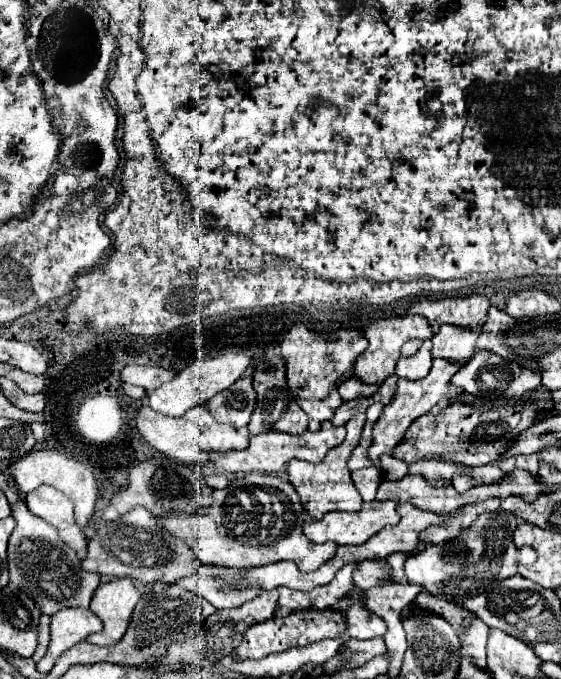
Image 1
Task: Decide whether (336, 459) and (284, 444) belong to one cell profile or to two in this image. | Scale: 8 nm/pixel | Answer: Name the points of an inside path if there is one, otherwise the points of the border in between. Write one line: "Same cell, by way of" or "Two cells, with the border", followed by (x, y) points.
Two cells, with the border (285, 471), (287, 464), (292, 459), (301, 459), (309, 461), (311, 464), (320, 464), (326, 453), (335, 449), (345, 439), (345, 426)

